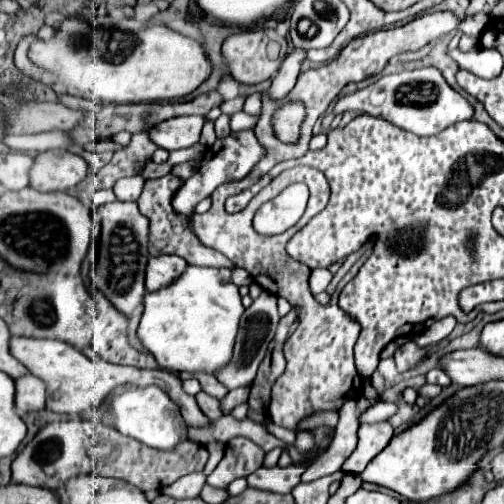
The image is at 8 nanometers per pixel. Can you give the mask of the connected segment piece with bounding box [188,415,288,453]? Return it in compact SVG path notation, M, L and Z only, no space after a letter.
M222 415L218 421L210 421L210 427L192 427L188 425L188 439L200 444L207 444L211 441L219 441L227 444L234 437L250 437L252 441L260 445L266 453L280 447L288 449L288 443L276 439L270 435L264 425L258 425L250 421L248 417L237 420L232 415Z

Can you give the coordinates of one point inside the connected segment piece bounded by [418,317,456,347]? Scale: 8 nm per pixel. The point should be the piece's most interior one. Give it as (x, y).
(440, 329)

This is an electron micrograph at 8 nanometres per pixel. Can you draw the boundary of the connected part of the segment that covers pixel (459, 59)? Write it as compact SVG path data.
M476 47L468 53L462 53L460 49L454 49L448 53L460 69L470 69L474 75L492 79L502 71L502 55L496 49L482 49Z

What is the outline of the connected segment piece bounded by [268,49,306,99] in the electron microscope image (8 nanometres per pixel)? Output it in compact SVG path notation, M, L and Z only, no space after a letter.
M294 49L294 51L288 53L288 57L284 59L284 63L282 63L282 67L280 67L280 71L278 71L278 75L276 75L274 81L272 81L272 87L270 87L270 91L268 91L270 97L274 97L274 99L284 99L286 93L290 93L290 89L292 89L294 83L296 83L296 77L298 77L298 73L300 73L300 67L302 67L304 59L306 59L306 51L304 51L304 49Z

